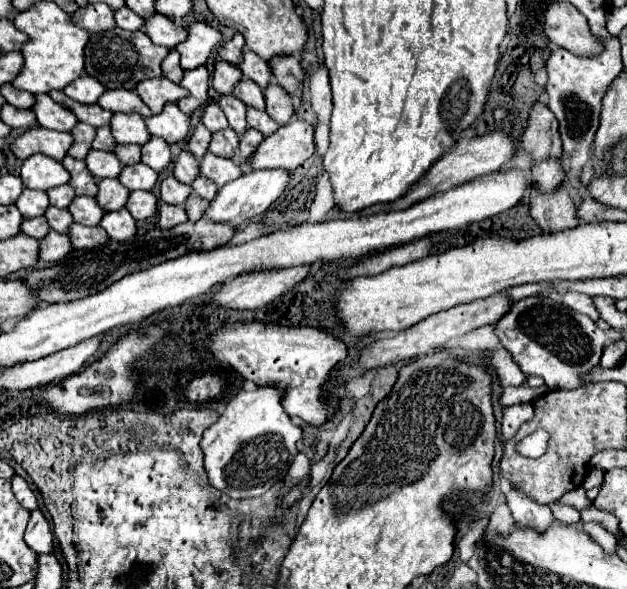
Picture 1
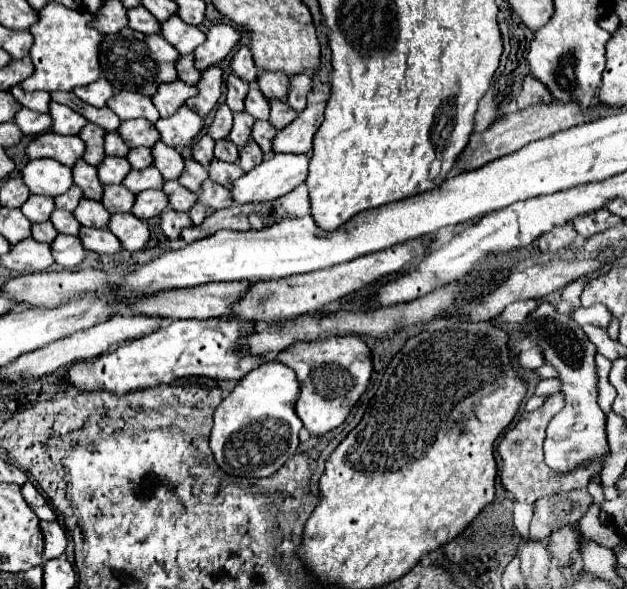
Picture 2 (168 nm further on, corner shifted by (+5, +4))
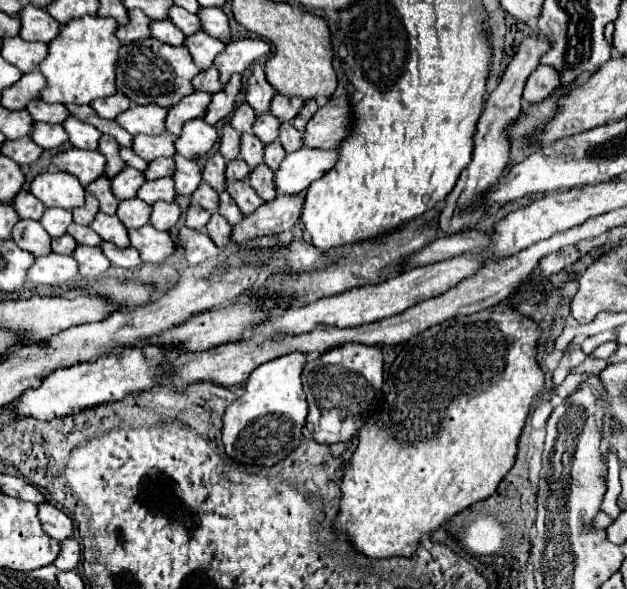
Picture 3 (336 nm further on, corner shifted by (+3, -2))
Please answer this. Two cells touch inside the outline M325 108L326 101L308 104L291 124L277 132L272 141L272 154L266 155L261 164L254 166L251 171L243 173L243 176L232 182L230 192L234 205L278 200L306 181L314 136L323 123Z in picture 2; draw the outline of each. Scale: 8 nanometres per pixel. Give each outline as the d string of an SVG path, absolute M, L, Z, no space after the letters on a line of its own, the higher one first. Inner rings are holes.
M326 101L308 104L287 127L277 132L272 153L312 155L315 133L324 120Z
M291 152L266 155L261 164L254 166L251 171L243 173L243 176L232 182L230 192L234 205L272 202L289 194L303 181L306 181L309 162L310 155L292 154Z

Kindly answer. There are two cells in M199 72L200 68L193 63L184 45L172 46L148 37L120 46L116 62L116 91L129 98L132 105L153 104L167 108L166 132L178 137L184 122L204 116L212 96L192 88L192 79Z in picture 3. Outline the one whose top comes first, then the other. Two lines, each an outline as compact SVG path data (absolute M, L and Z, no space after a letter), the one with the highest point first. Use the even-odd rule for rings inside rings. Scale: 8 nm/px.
M148 37L120 46L116 62L116 91L129 98L132 105L153 104L168 109L193 93L192 79L199 72L200 68L193 63L184 45L172 46Z
M193 91L193 93L181 98L181 101L174 106L170 106L164 122L166 132L178 137L184 122L204 116L210 96L212 94L207 92Z

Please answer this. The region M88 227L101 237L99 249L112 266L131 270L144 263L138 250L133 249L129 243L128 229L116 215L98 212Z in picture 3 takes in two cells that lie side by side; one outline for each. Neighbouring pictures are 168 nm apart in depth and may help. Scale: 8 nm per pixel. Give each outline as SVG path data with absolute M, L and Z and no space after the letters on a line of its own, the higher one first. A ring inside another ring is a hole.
M98 212L88 227L94 230L101 237L102 241L113 242L113 245L121 248L130 245L128 229L125 228L125 225L119 221L116 215Z
M101 241L99 249L102 250L105 257L109 259L111 265L116 268L120 267L128 270L137 269L144 263L141 261L138 250L133 249L131 245L121 248L113 245L113 242Z

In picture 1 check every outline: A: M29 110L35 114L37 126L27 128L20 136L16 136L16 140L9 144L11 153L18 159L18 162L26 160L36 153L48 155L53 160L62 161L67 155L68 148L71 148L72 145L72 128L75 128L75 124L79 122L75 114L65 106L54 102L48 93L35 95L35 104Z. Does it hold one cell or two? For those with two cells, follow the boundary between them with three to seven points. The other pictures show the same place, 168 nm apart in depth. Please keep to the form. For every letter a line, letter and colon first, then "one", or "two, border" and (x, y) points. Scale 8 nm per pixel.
A: two, border (37, 125), (54, 129), (70, 133)

